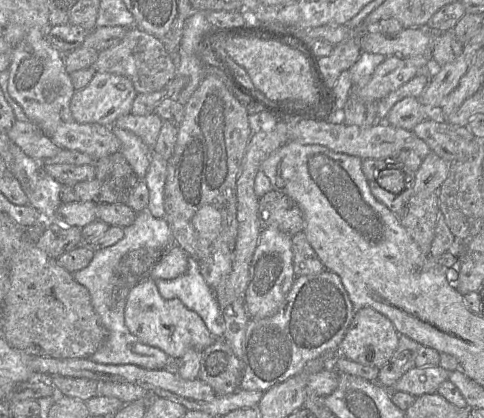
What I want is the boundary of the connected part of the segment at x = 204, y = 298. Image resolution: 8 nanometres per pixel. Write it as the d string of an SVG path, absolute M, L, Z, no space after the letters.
M189 256L187 271L177 278L155 281L164 299L179 299L190 310L196 312L215 338L223 338L224 321L215 294L201 274L194 258Z

